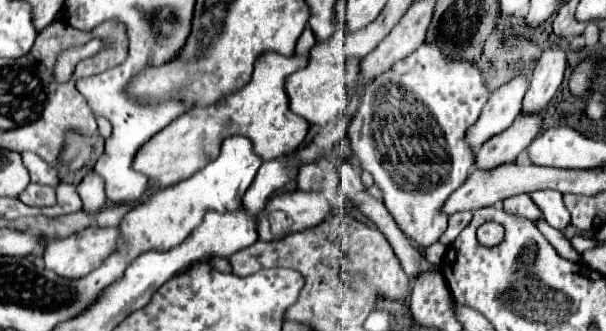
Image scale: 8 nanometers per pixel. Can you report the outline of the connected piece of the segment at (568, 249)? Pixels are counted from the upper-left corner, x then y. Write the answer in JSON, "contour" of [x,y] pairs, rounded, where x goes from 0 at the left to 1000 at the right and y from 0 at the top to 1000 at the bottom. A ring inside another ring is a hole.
{"contour":[[[888,662],[888,668],[884,668],[884,686],[904,716],[904,728],[914,740],[914,752],[917,752],[927,776],[934,776],[934,782],[941,782],[941,789],[960,789],[960,782],[957,782],[957,764],[950,764],[950,758],[944,752],[941,728],[937,728],[924,698],[917,698],[914,686],[908,686],[898,662]]]}

